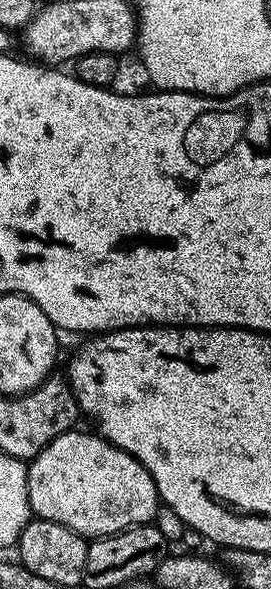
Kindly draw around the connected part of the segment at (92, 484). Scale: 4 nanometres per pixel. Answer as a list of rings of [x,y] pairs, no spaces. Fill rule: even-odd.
[[[67,431],[33,454],[28,465],[26,482],[30,496],[30,508],[35,518],[60,523],[87,539],[109,537],[133,525],[148,525],[155,520],[160,506],[158,488],[152,475],[143,465],[137,464],[128,451],[98,435]]]

